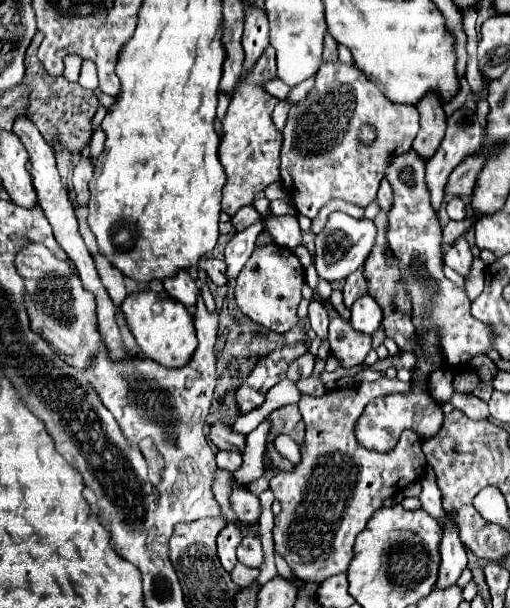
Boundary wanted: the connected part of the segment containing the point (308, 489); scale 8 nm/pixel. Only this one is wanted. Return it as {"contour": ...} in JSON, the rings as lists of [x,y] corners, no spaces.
{"contour":[[[382,377],[374,383],[358,383],[350,389],[328,391],[322,397],[302,395],[302,399],[298,403],[302,419],[306,423],[304,447],[300,449],[302,461],[294,467],[294,471],[280,473],[270,481],[272,493],[282,503],[282,511],[276,515],[274,531],[272,531],[276,553],[280,553],[286,559],[294,577],[298,577],[300,581],[322,583],[326,577],[344,573],[354,555],[354,551],[352,551],[354,539],[364,529],[364,525],[368,523],[372,513],[380,509],[380,503],[386,497],[400,493],[406,485],[416,481],[420,477],[420,473],[424,471],[426,457],[422,453],[422,439],[414,431],[404,431],[400,435],[398,445],[388,453],[376,453],[376,451],[360,447],[356,441],[356,435],[354,435],[356,421],[372,399],[388,395],[388,393],[406,393],[408,389],[410,389],[410,383]]]}

